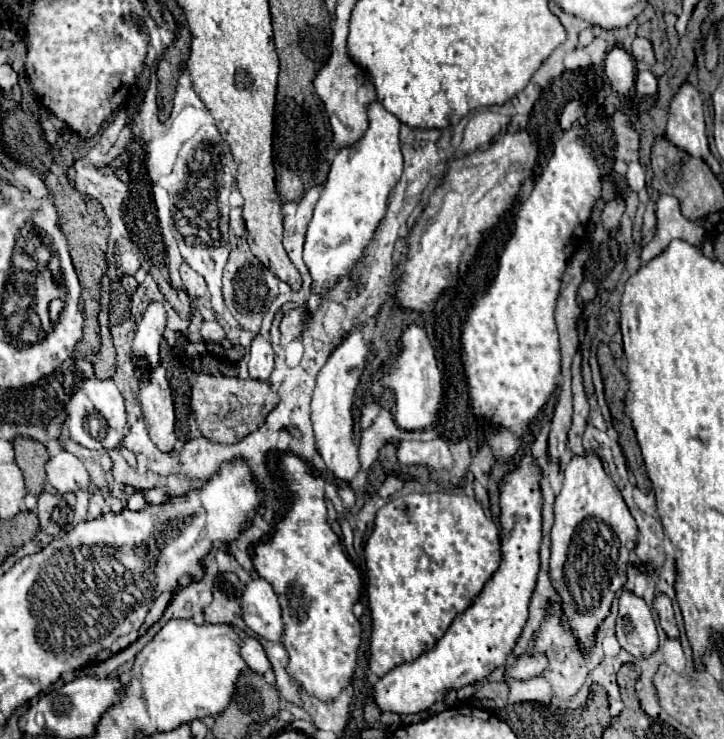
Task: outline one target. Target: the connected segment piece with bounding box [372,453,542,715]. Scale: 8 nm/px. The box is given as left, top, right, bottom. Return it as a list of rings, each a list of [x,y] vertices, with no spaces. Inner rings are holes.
[[[526,453],[520,465],[504,477],[500,493],[500,539],[502,539],[502,563],[500,569],[486,583],[480,597],[470,609],[460,613],[444,637],[416,661],[402,663],[386,673],[374,685],[374,703],[382,713],[412,715],[422,713],[436,701],[444,699],[450,689],[482,683],[496,667],[506,665],[524,625],[528,619],[530,595],[536,587],[536,575],[540,567],[538,549],[542,541],[542,495],[538,487],[538,469]]]

